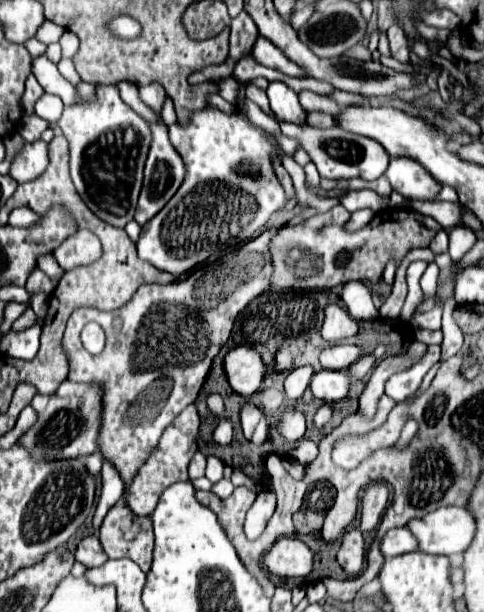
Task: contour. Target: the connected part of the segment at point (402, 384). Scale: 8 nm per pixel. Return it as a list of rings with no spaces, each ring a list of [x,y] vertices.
[[[428,345],[426,353],[406,371],[400,371],[392,375],[385,384],[385,393],[388,393],[396,401],[404,401],[408,395],[416,393],[416,389],[422,383],[422,377],[428,373],[432,363],[440,359],[440,345]]]

